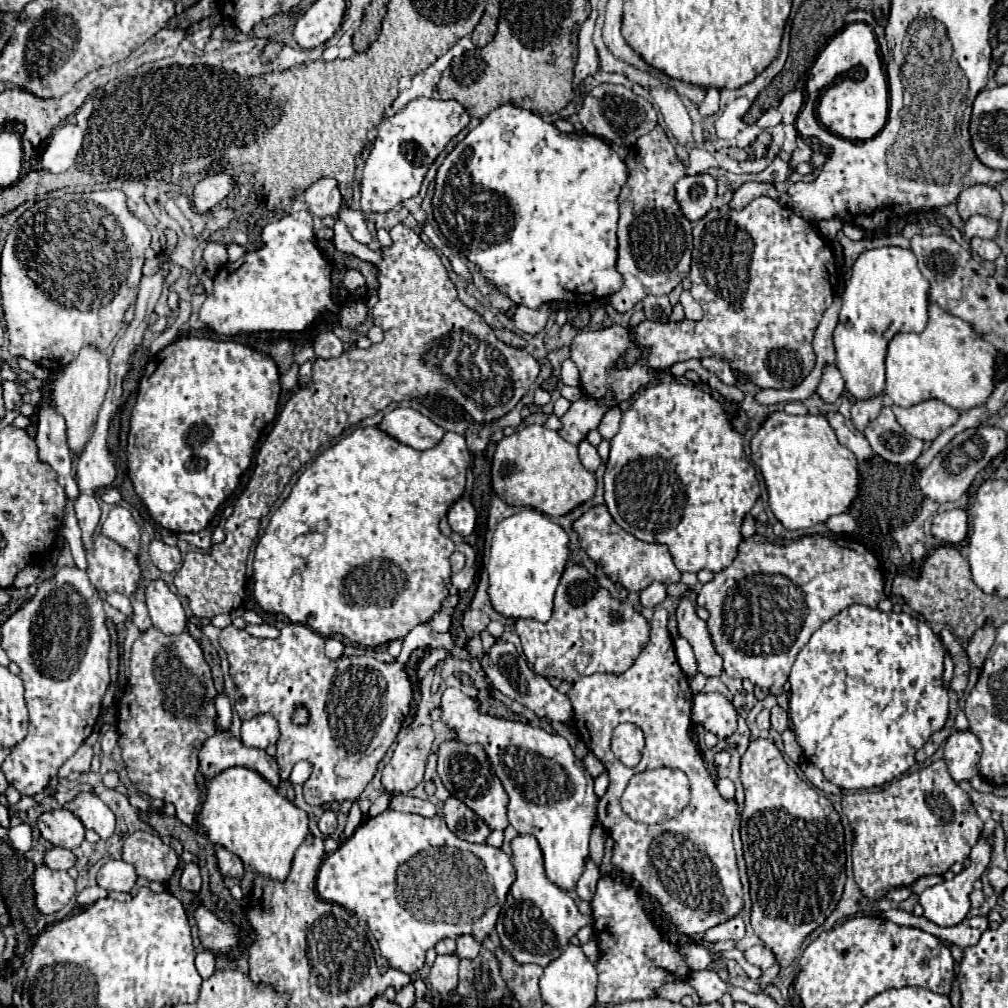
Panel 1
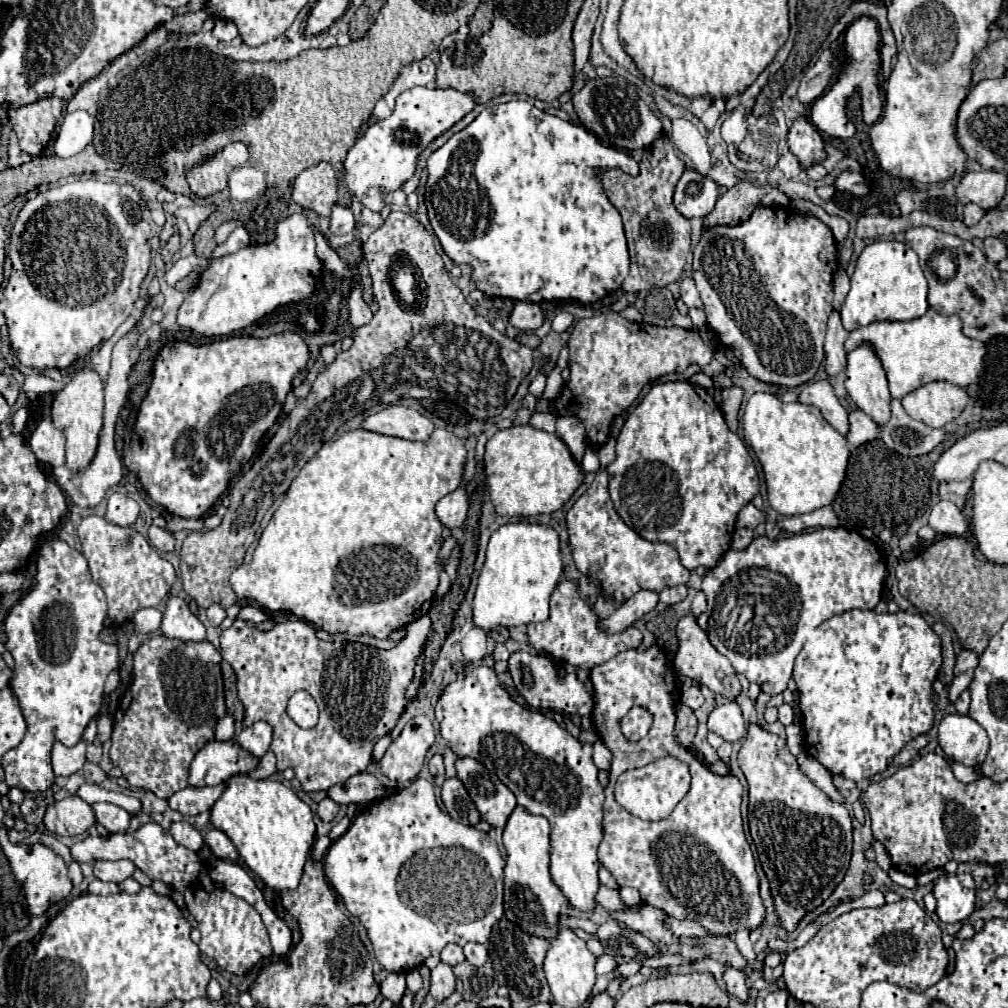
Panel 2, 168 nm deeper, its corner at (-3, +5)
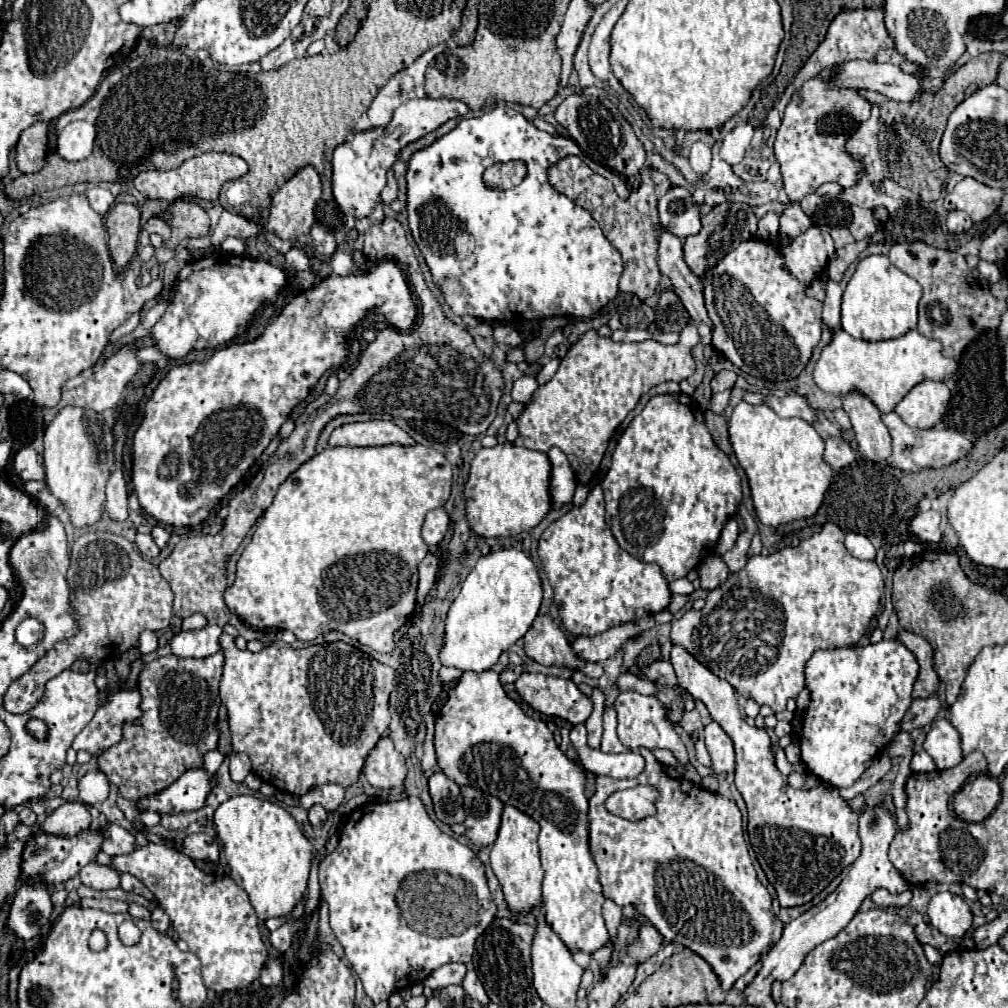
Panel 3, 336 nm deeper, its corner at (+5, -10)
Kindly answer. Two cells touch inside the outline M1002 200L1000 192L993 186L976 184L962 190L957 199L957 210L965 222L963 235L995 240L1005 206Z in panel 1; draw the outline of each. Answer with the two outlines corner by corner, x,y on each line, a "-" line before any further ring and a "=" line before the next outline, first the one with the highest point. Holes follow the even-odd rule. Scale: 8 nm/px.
976,184
962,190
957,199
958,214
963,222
974,215
982,215
999,220
1005,203
1000,192
993,186
=
974,215
965,223
963,235
968,238
978,237
995,240
999,232
999,228
999,220
982,215

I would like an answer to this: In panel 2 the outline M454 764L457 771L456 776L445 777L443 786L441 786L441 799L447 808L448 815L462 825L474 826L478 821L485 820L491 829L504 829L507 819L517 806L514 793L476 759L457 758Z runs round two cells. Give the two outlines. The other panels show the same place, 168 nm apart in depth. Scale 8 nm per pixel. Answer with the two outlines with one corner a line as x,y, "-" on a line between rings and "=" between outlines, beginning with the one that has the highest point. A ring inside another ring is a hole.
457,758
454,764
456,777
461,779
469,792
481,820
487,821
491,829
504,829
507,819
517,806
514,793
476,759
=
445,777
441,786
441,799
448,815
454,821
459,821
462,825
474,826
481,820
475,803
458,777

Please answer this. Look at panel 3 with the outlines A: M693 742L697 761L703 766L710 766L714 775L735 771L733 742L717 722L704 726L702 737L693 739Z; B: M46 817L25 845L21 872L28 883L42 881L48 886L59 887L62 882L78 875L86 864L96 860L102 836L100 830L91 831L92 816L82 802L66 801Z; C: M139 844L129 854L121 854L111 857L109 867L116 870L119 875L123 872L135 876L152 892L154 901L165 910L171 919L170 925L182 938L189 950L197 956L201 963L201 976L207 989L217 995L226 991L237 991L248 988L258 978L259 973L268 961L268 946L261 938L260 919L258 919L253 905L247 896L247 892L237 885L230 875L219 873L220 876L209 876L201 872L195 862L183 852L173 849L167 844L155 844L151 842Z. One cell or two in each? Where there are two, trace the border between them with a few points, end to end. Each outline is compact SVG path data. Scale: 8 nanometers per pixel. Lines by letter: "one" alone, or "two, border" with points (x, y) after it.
A: two, border (701, 738), (708, 751), (710, 767)
B: two, border (89, 829), (84, 829), (70, 837), (45, 834), (38, 830)
C: one

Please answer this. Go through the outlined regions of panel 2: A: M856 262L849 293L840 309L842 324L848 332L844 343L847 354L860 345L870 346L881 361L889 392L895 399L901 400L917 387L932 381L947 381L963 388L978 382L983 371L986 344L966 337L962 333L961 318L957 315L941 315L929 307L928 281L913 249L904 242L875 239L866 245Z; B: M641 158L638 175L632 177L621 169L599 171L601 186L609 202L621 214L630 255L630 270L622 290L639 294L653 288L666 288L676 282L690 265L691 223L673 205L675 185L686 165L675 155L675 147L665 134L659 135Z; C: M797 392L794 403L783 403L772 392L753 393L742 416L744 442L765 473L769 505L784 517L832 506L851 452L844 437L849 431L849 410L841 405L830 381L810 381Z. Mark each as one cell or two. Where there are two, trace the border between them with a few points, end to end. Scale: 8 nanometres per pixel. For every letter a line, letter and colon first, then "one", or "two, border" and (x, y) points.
A: two, border (929, 307), (921, 316), (915, 318), (901, 321), (873, 321), (847, 331)
B: one
C: two, border (797, 402), (812, 404), (843, 436)

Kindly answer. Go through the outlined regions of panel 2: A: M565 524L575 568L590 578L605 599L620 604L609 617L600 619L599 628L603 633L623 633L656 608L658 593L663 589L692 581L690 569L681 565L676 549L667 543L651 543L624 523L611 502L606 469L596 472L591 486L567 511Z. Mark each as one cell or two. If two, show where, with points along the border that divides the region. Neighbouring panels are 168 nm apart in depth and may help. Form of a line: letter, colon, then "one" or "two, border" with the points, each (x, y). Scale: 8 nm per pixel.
A: two, border (657, 593), (654, 590), (641, 589), (620, 604)

